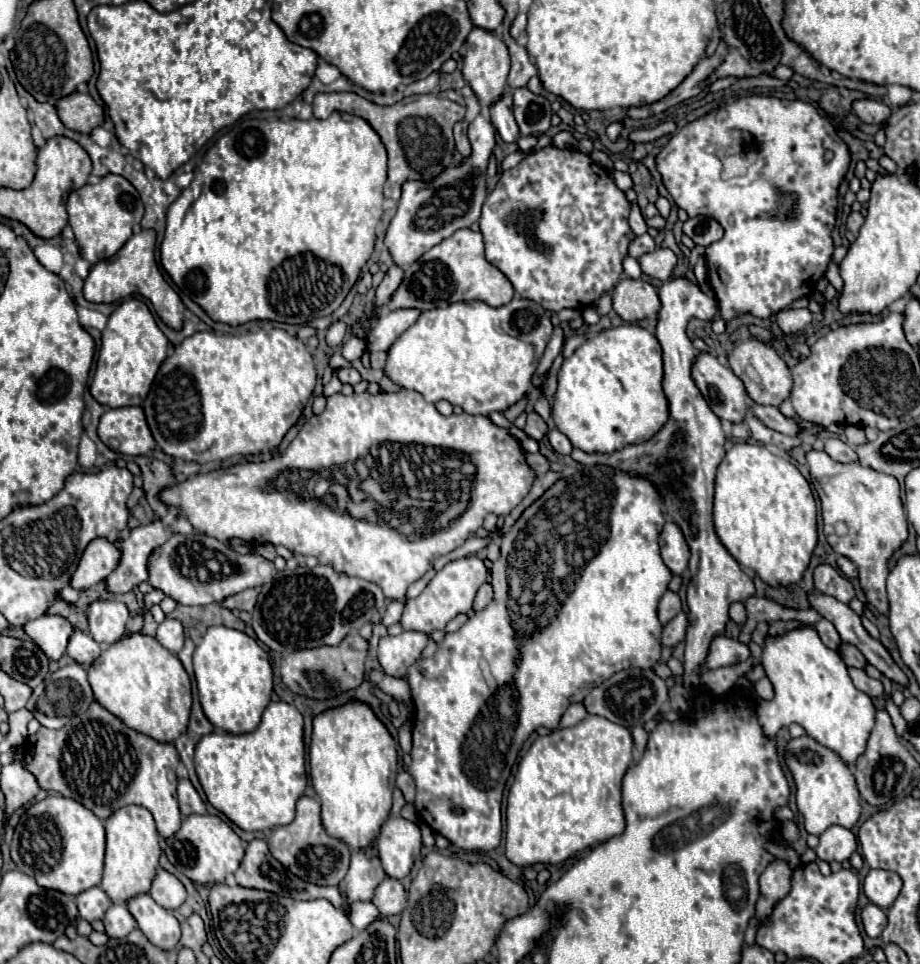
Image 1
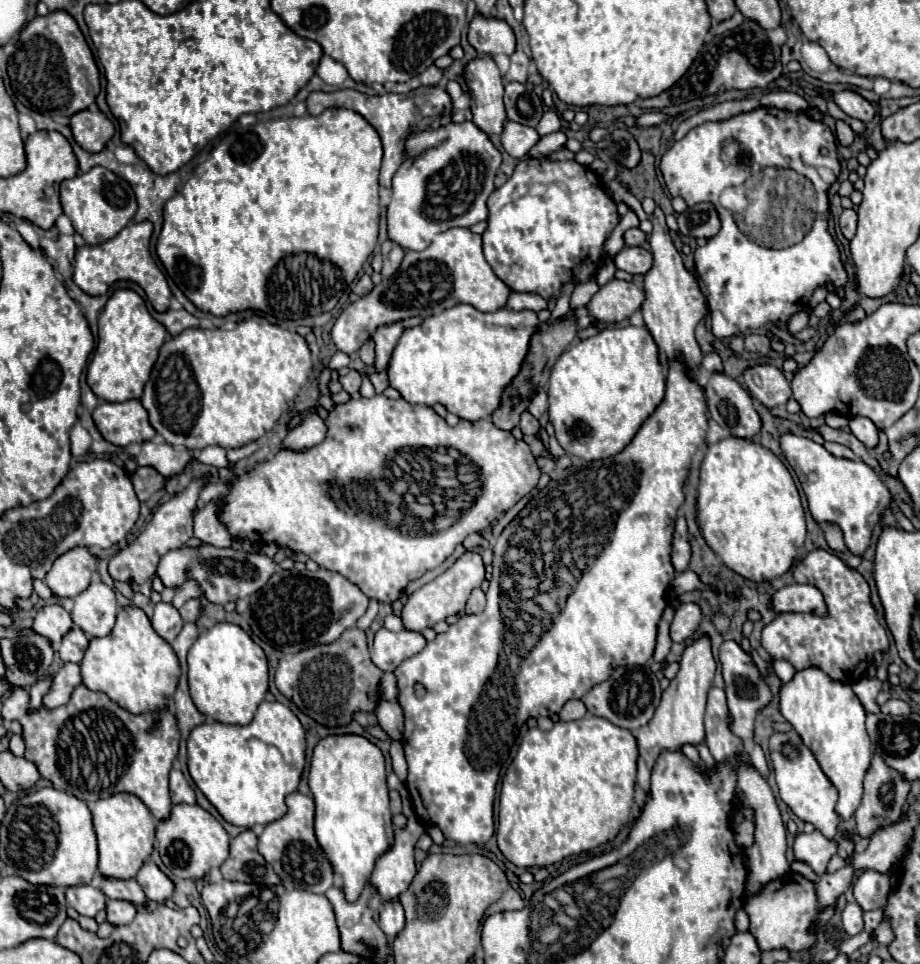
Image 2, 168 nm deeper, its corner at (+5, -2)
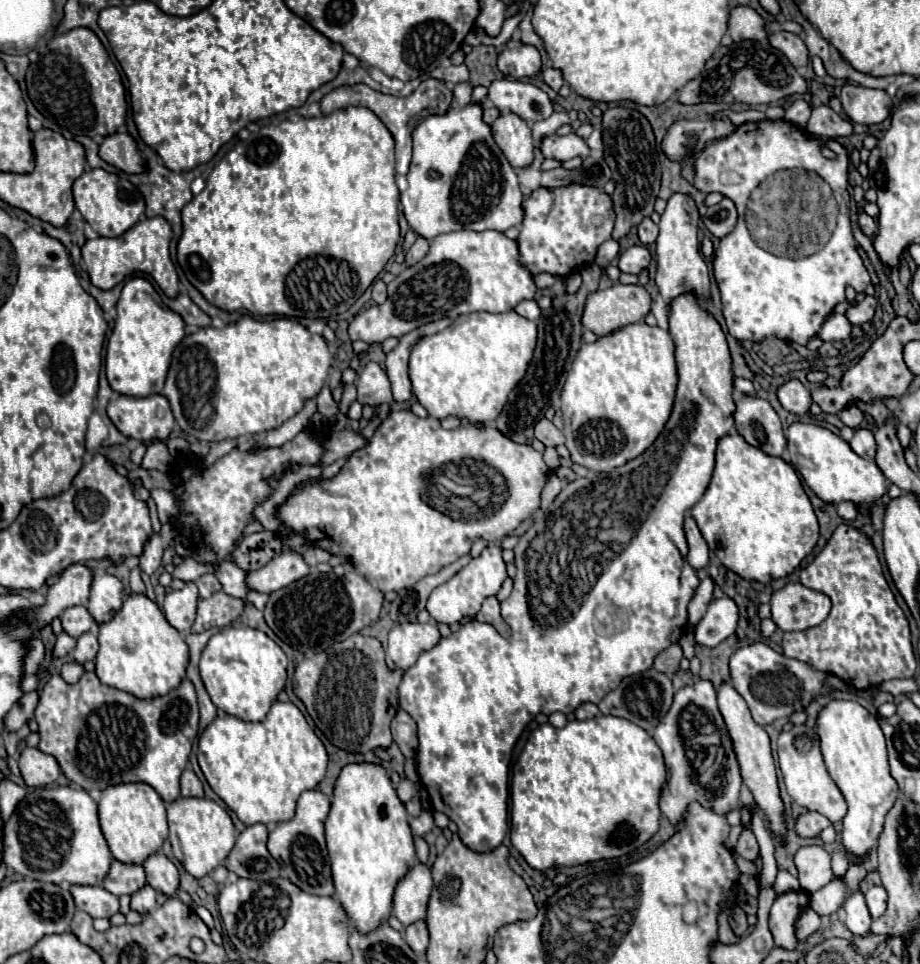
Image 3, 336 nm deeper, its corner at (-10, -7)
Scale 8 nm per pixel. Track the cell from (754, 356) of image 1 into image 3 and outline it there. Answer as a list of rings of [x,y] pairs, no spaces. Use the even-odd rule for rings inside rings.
[[[799,380],[785,382],[779,388],[777,396],[779,396],[779,402],[783,404],[783,408],[789,410],[789,412],[793,412],[793,414],[797,414],[797,416],[807,414],[809,408],[811,408],[811,404],[813,404],[809,390]]]

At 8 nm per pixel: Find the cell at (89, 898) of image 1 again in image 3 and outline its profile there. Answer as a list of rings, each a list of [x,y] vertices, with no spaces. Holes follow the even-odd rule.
[[[71,886],[77,910],[87,912],[91,918],[111,918],[119,910],[119,898],[103,886]]]

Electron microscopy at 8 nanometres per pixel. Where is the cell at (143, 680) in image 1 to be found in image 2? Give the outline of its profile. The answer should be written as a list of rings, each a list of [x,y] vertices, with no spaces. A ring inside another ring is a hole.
[[[122,607],[110,635],[90,641],[80,667],[82,683],[88,689],[106,693],[110,701],[122,709],[128,709],[130,713],[164,711],[178,687],[180,677],[180,663],[176,653],[152,629],[144,611],[136,607]]]

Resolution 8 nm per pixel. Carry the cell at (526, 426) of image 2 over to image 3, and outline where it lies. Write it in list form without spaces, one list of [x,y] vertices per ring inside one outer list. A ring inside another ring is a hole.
[[[541,418],[537,424],[535,424],[535,438],[541,440],[545,446],[559,446],[559,444],[565,444],[565,436],[561,430],[557,430],[553,426],[553,422],[549,422],[547,418]]]

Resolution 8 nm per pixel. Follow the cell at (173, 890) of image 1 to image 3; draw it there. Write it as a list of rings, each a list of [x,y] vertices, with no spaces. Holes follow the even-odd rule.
[[[155,852],[143,862],[145,874],[147,874],[147,884],[153,886],[157,892],[163,894],[173,894],[179,888],[179,874],[175,864],[163,854]]]

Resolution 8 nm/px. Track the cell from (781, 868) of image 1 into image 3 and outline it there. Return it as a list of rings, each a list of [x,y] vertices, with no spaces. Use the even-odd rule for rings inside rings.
[[[723,682],[717,688],[717,704],[719,704],[719,710],[725,718],[731,740],[735,742],[735,754],[739,758],[739,768],[741,768],[741,774],[743,774],[743,782],[751,790],[753,800],[761,806],[767,820],[771,822],[771,832],[783,836],[783,832],[785,832],[783,802],[781,802],[781,796],[779,796],[779,786],[777,786],[777,774],[775,774],[775,764],[773,764],[773,756],[771,756],[769,736],[759,724],[755,724],[743,696],[729,682]]]

